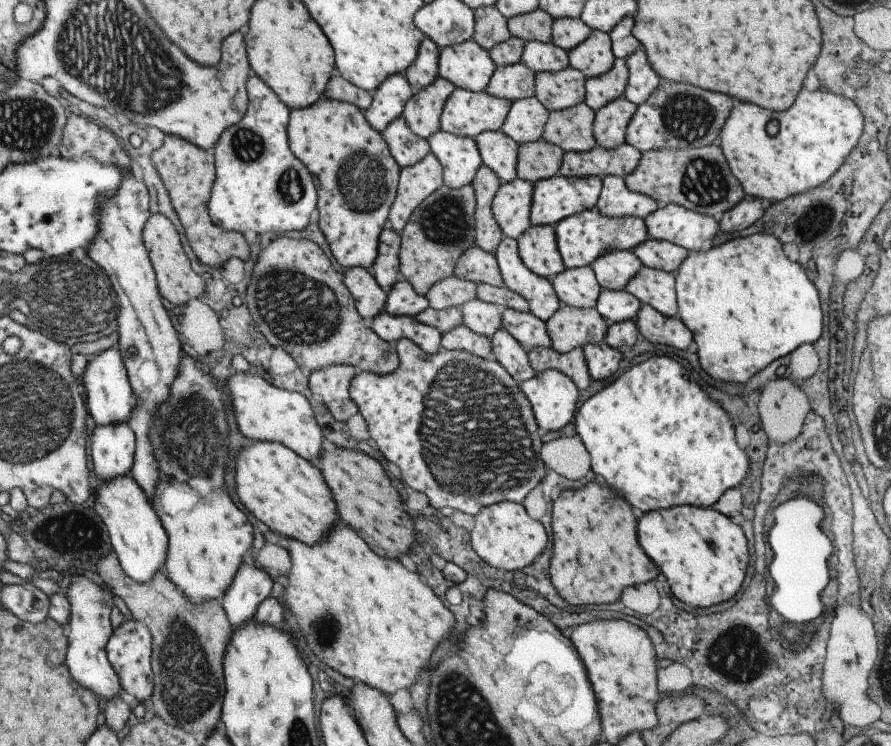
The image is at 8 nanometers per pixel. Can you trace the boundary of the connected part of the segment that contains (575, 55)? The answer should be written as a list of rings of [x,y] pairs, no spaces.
[[[593,30],[582,44],[570,50],[569,67],[584,74],[585,78],[598,78],[612,70],[616,58],[609,33]]]

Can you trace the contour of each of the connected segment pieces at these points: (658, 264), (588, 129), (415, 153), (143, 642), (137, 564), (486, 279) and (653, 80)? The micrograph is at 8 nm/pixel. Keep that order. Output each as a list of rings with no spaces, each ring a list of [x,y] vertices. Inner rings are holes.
[[[654,238],[638,244],[632,252],[643,266],[672,274],[678,272],[684,258],[689,254],[689,251],[682,246],[668,241],[654,240]]]
[[[584,102],[568,108],[566,110],[558,110],[549,112],[549,118],[544,126],[543,138],[564,152],[590,152],[597,146],[593,134],[593,123],[595,120],[595,112],[589,108]]]
[[[402,117],[390,122],[381,136],[400,168],[414,166],[431,152],[427,140],[413,134]]]
[[[134,618],[124,620],[122,626],[113,628],[113,632],[108,638],[108,644],[106,644],[108,661],[114,666],[118,678],[120,678],[122,690],[146,704],[152,696],[152,688],[154,687],[151,664],[152,652],[153,636],[150,635],[148,626],[144,626],[142,622],[138,622]]]
[[[131,474],[122,478],[112,478],[98,486],[94,510],[102,518],[111,542],[111,548],[120,568],[132,582],[146,584],[152,582],[156,572],[163,572],[167,554],[167,535],[146,494],[134,482]]]
[[[476,245],[460,256],[453,275],[474,284],[488,284],[494,287],[504,285],[495,254],[484,252]]]
[[[643,48],[634,52],[625,60],[628,68],[628,83],[625,90],[625,98],[638,106],[650,98],[650,94],[660,86],[658,74],[650,68],[645,50]]]

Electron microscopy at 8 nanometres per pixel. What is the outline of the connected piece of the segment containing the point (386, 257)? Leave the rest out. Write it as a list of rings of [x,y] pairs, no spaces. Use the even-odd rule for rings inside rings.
[[[388,225],[378,240],[378,256],[374,262],[374,279],[384,291],[389,292],[401,278],[399,253],[402,240]]]

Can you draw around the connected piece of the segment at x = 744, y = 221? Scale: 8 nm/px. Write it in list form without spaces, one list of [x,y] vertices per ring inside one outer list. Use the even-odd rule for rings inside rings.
[[[747,196],[718,218],[720,231],[738,232],[747,229],[764,214],[764,211],[760,199]]]

